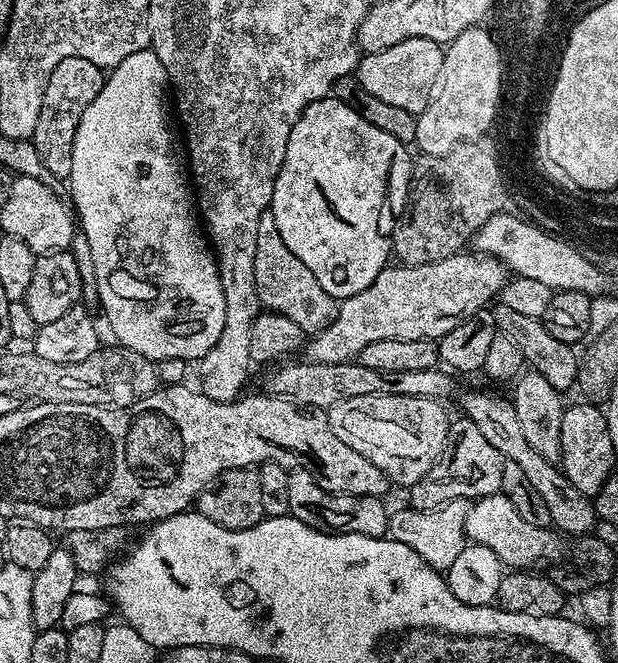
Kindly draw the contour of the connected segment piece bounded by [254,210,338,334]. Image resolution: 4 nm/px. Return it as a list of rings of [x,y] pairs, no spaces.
[[[272,211],[264,212],[258,218],[258,250],[254,250],[254,286],[258,290],[261,305],[269,312],[277,312],[290,322],[298,322],[305,334],[321,332],[330,322],[334,322],[338,301],[336,297],[326,294],[318,283],[318,278],[310,274],[310,269],[278,234]]]

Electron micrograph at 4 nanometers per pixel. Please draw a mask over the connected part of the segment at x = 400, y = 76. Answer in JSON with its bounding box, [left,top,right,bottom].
[354,38,444,114]

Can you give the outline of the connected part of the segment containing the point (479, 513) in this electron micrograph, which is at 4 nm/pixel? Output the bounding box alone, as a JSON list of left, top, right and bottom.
[464,494,562,570]

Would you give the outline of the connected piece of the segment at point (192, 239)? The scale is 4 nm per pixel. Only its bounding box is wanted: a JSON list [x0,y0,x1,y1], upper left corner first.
[72,50,226,362]

